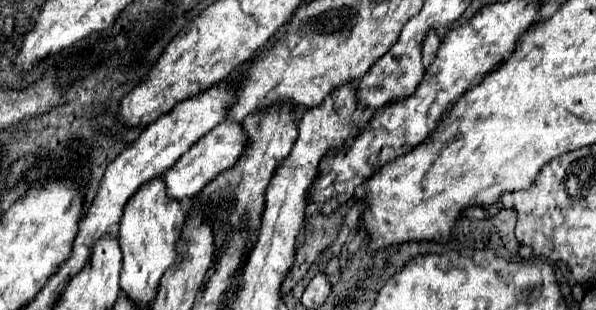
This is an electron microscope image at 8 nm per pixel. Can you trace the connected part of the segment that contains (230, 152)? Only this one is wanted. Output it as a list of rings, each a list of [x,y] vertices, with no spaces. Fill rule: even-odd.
[[[220,122],[216,128],[212,128],[208,134],[204,134],[188,152],[184,152],[184,156],[180,156],[180,160],[168,168],[160,178],[166,182],[166,194],[174,200],[184,200],[184,198],[192,198],[194,194],[200,192],[200,188],[204,188],[218,172],[234,166],[234,162],[238,160],[238,156],[242,154],[244,148],[244,132],[240,124],[234,122]]]

